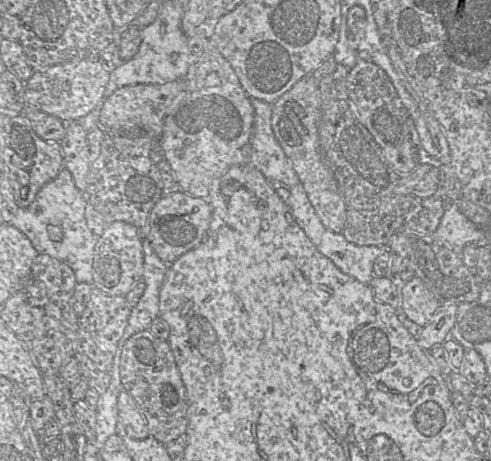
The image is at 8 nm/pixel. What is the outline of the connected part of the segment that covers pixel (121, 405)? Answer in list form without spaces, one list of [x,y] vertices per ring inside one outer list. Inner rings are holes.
[[[125,389],[120,392],[117,403],[119,421],[126,433],[136,440],[149,437],[147,421],[134,398]]]

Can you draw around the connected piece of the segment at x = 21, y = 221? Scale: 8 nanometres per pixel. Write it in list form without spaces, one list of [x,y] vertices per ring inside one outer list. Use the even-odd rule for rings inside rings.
[[[63,167],[53,180],[38,191],[29,206],[18,208],[10,224],[30,240],[38,253],[47,254],[68,264],[74,272],[77,283],[93,285],[94,250],[99,237],[94,235],[87,226],[86,203],[84,193],[76,187],[71,173]],[[49,225],[62,229],[63,235],[60,241],[50,239],[47,233]]]

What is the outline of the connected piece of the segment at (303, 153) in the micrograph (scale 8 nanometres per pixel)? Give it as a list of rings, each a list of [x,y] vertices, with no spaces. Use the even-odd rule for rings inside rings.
[[[311,75],[302,78],[272,104],[272,130],[322,224],[332,232],[342,233],[346,206],[319,146],[319,80]]]

